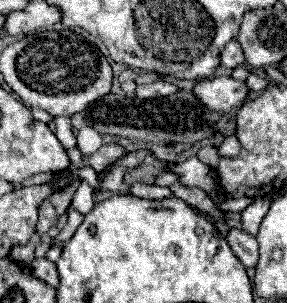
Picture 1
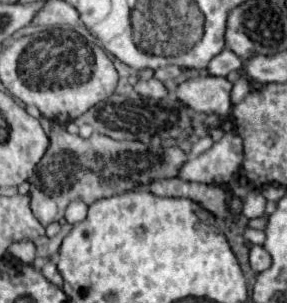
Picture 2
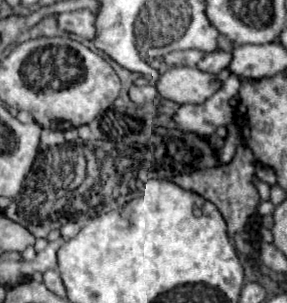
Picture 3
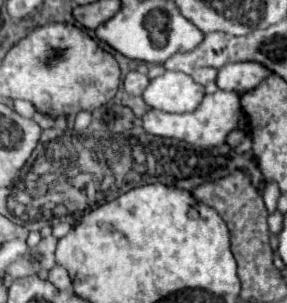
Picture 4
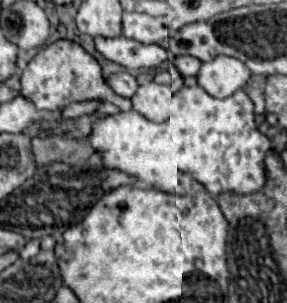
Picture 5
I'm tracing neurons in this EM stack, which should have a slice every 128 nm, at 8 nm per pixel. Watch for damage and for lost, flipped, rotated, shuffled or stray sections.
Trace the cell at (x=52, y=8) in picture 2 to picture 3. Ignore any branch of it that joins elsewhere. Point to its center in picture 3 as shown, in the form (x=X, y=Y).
(x=82, y=23)

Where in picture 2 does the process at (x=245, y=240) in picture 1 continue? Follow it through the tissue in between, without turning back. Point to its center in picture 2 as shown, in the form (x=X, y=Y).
(x=260, y=260)

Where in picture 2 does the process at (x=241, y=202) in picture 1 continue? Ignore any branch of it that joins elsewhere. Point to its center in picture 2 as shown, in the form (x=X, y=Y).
(x=255, y=204)

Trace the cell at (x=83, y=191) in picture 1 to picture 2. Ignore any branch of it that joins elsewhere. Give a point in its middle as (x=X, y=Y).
(x=76, y=212)

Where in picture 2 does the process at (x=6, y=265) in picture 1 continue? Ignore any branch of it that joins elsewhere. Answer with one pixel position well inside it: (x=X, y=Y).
(x=21, y=294)

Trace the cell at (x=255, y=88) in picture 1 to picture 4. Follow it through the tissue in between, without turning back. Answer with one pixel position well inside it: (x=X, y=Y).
(x=208, y=127)

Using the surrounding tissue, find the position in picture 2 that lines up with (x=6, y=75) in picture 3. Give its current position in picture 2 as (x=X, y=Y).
(x=6, y=66)

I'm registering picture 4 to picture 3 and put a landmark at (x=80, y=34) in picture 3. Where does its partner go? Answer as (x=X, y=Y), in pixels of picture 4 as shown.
(x=80, y=25)

